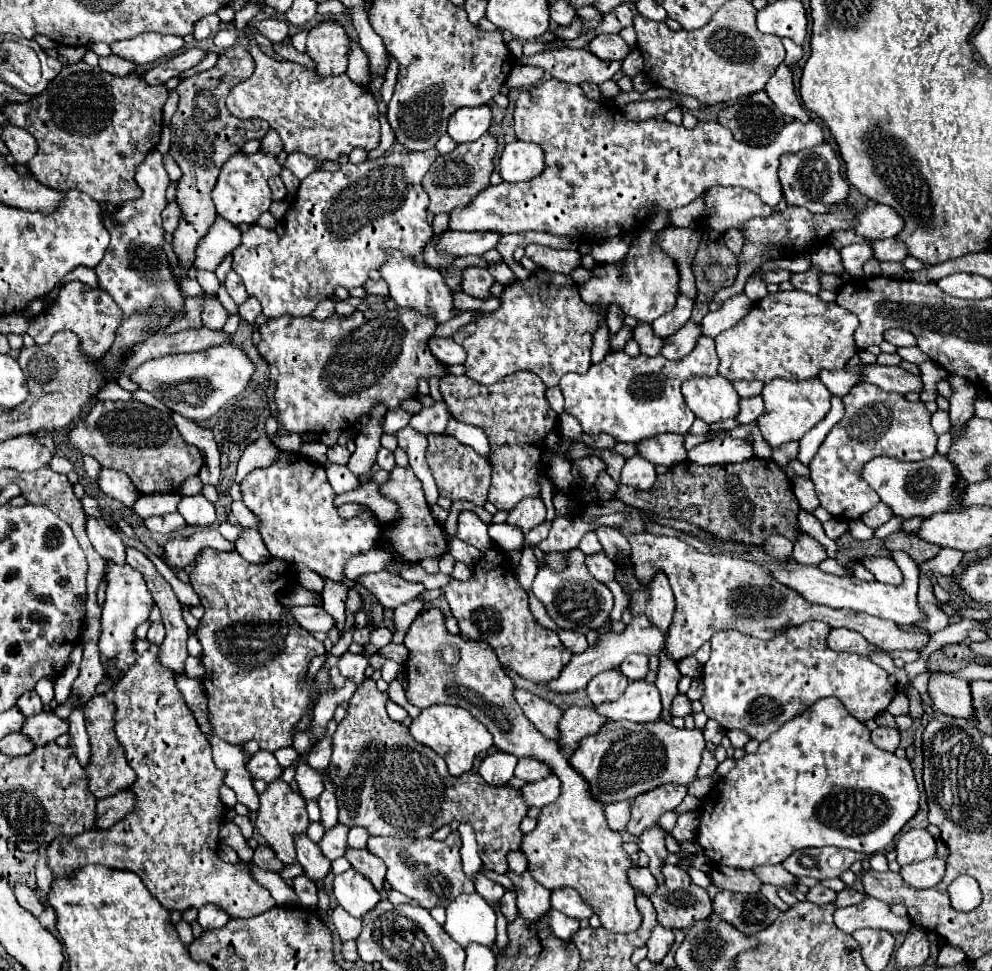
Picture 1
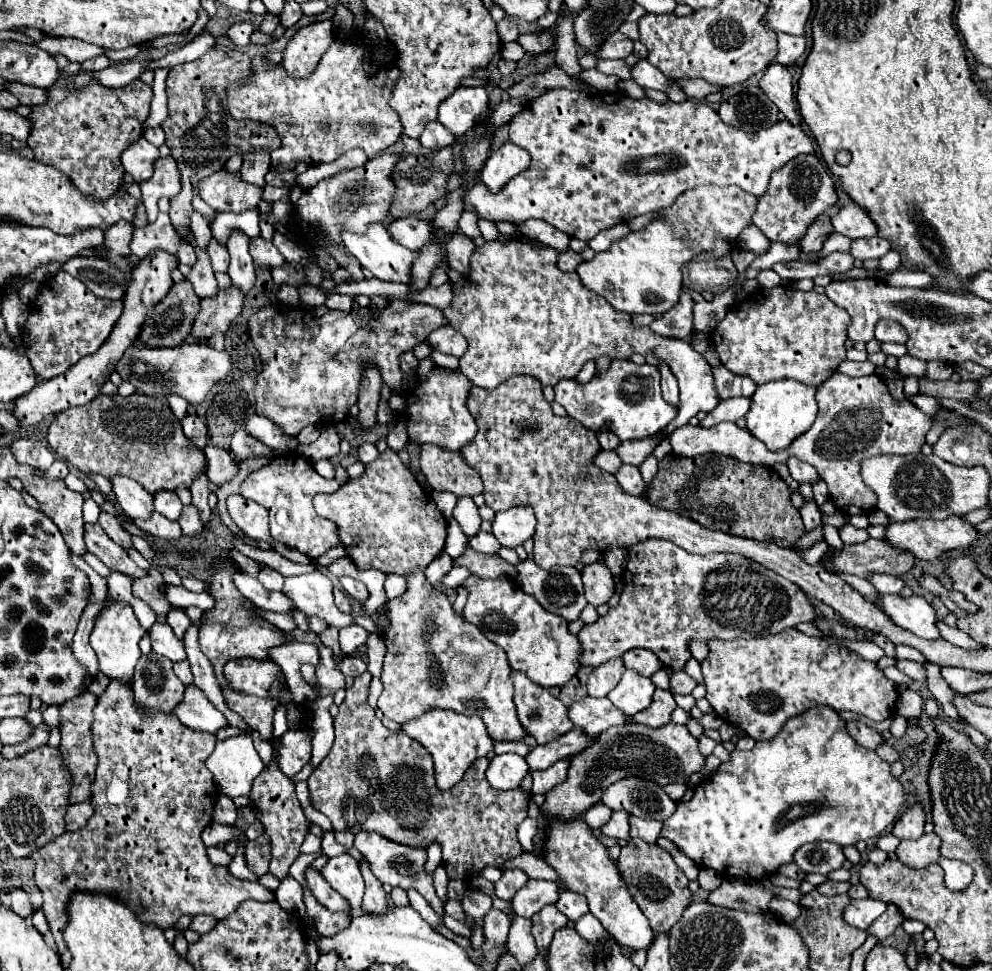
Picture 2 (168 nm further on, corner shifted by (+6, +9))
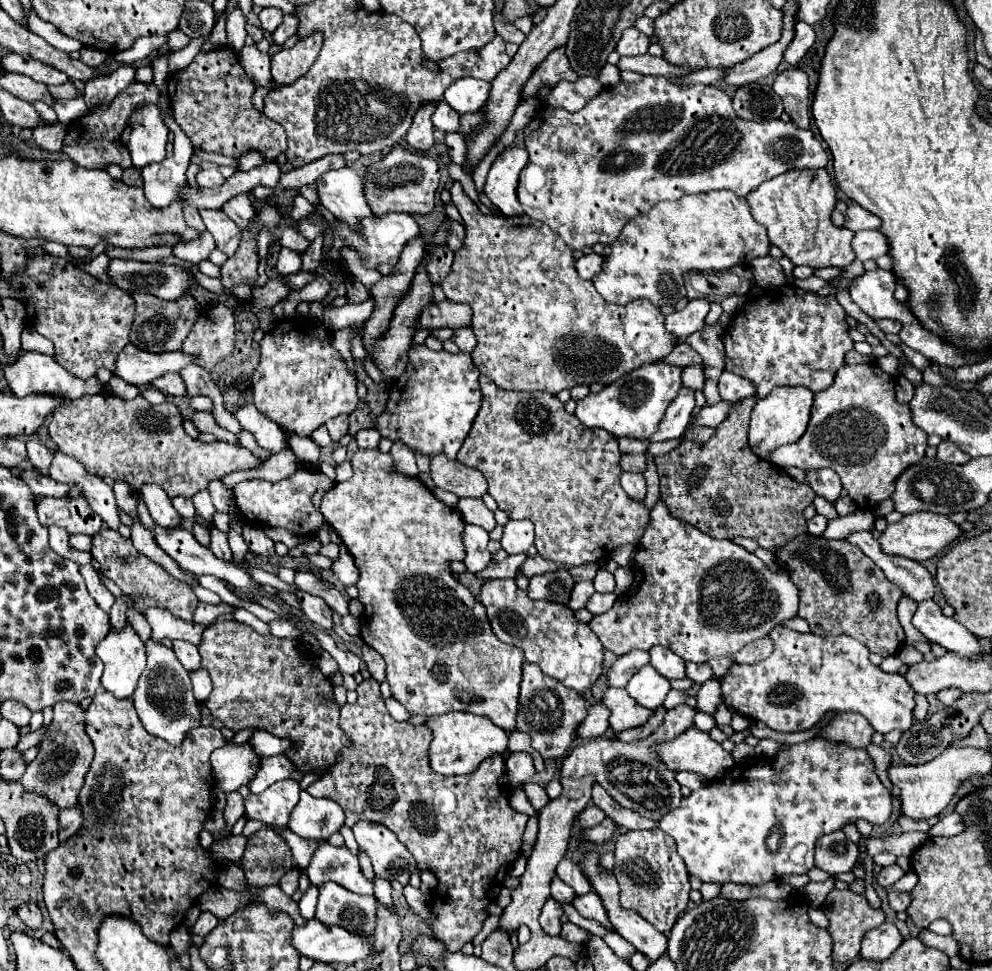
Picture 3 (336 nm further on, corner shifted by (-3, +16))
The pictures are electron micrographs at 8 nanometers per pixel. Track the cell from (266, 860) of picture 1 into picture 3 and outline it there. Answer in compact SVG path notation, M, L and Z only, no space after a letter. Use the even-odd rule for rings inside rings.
M271 828L255 832L247 840L241 868L249 886L277 884L279 878L293 866L293 856L285 840Z

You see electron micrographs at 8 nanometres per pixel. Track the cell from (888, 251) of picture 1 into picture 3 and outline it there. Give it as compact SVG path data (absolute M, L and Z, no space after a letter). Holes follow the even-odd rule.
M869 230L869 232L857 232L853 238L853 250L857 260L875 260L883 254L889 252L889 240L879 232L879 230Z

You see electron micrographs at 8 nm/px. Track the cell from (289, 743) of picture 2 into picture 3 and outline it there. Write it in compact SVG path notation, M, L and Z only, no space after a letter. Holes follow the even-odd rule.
M255 732L251 738L251 744L255 746L255 752L259 756L275 756L283 754L287 750L289 740L283 740L279 736L271 736L269 732Z

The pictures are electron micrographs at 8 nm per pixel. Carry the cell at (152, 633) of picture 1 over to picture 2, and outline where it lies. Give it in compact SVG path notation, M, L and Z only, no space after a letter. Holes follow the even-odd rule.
M154 623L152 629L148 631L150 641L152 641L152 651L170 659L172 663L184 661L186 659L186 651L184 651L184 643L172 633L170 625L166 623Z

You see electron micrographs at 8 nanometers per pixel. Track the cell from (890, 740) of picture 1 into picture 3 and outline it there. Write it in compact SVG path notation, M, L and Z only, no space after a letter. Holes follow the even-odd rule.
M841 712L831 720L831 724L827 724L825 730L821 730L821 734L835 742L847 742L855 748L867 748L875 730L863 716L855 712Z

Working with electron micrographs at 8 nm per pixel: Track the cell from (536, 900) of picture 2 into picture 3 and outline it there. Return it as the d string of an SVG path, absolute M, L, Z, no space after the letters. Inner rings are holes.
M553 878L553 882L551 882L551 898L555 898L557 902L571 902L573 900L573 896L575 896L575 890L571 888L571 886L567 886L561 878Z

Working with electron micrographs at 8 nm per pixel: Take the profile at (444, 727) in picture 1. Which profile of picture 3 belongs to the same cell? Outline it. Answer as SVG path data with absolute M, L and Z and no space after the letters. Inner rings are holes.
M449 712L443 716L429 718L425 726L429 726L433 732L433 742L429 748L431 768L443 776L471 774L485 758L493 754L503 754L507 750L507 732L491 724L491 720L487 720L485 716L475 716L467 712Z

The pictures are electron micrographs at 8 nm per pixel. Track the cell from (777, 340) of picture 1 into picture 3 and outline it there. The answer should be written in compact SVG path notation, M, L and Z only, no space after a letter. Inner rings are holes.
M793 284L793 290L789 288L789 286L785 286L785 288L779 288L779 290L771 290L771 292L763 292L763 294L759 294L757 298L753 298L753 300L749 300L741 310L737 310L735 314L733 314L733 320L729 322L729 326L727 326L727 330L729 330L729 336L723 336L723 344L725 344L725 368L727 370L731 370L731 372L735 372L737 376L743 376L743 378L747 378L747 380L751 380L755 386L757 386L757 396L767 396L769 392L771 392L771 388L775 388L775 386L795 386L795 384L799 384L799 386L807 386L809 390L813 390L813 392L821 392L821 390L825 390L825 388L829 388L831 386L831 382L833 382L833 378L835 378L835 372L845 364L845 354L849 352L849 350L853 350L853 340L851 340L851 336L849 336L849 326L847 326L847 322L845 322L845 310L841 308L841 304L837 302L837 298L835 296L819 296L817 292L807 292L807 290L801 290L801 288L797 288L795 284Z

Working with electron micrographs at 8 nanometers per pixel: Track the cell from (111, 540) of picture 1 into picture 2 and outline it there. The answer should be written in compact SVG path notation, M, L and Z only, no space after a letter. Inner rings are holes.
M98 523L86 525L84 527L84 541L88 553L96 555L110 571L118 571L130 579L140 579L146 577L146 571L142 571L130 557L128 553L116 545L104 531L98 527Z

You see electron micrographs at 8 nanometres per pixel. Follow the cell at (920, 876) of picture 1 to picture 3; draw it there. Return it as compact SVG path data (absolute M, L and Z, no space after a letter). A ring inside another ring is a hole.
M953 812L953 814L941 818L935 826L931 826L929 832L927 832L927 836L929 836L929 838L937 838L937 836L955 836L955 834L959 834L961 830L963 830L963 822L961 822L959 814Z

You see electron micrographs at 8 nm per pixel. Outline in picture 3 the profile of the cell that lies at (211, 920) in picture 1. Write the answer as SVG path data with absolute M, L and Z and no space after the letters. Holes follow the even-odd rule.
M201 912L201 916L197 918L195 926L193 926L193 934L199 934L199 936L207 936L215 926L219 924L219 918L211 912Z

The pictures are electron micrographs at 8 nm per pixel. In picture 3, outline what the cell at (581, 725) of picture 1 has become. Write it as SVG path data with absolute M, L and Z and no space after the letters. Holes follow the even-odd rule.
M609 688L603 698L603 704L607 704L611 716L609 716L609 726L611 730L617 734L621 730L627 728L635 728L635 726L643 726L647 722L647 718L651 716L651 710L639 706L625 688Z

